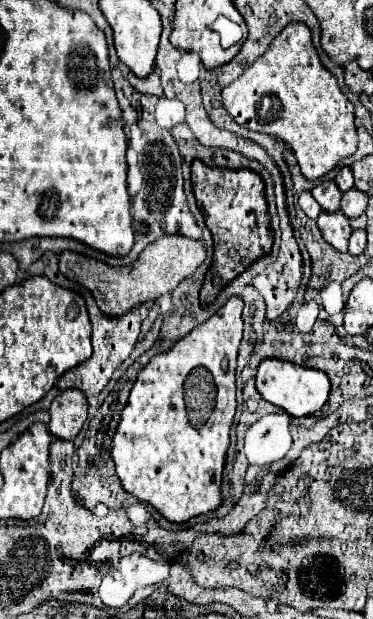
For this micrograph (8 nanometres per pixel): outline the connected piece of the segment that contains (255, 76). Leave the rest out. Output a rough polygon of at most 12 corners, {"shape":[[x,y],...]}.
{"shape":[[287,24],[221,90],[317,180],[357,150],[353,104]]}

